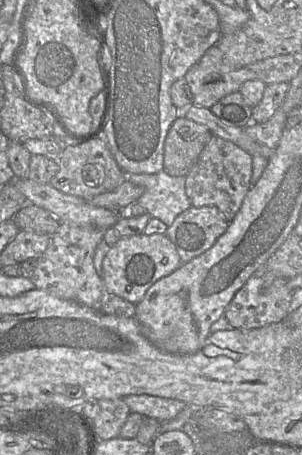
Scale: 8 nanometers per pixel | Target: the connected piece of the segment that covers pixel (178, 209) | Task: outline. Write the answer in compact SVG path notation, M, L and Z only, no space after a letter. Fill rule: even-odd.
M162 170L155 174L126 174L126 180L144 187L143 195L137 200L151 217L157 218L171 226L178 215L191 207L191 202L186 194L186 178L171 176Z

